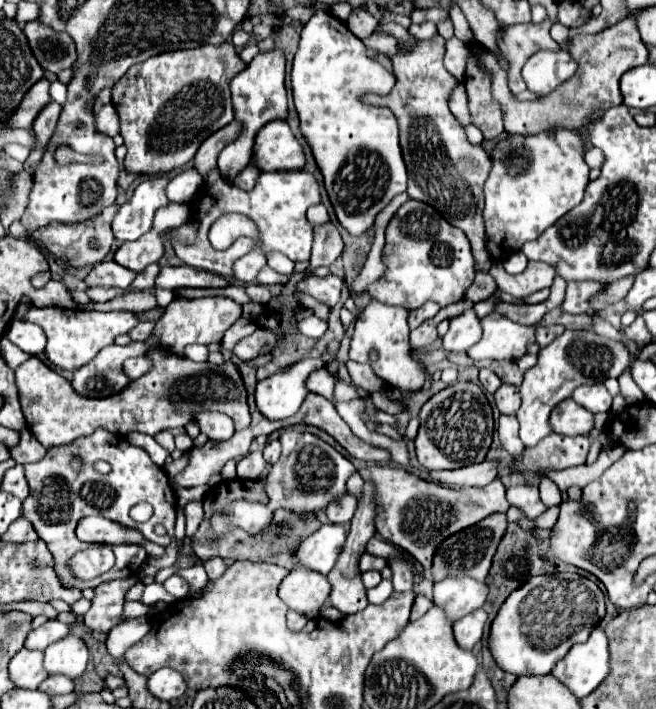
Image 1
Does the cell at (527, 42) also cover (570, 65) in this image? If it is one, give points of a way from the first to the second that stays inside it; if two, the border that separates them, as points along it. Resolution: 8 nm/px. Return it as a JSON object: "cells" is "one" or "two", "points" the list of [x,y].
{"cells":"two","points":[[526,89],[526,84],[522,77],[522,69],[529,61],[529,58],[541,50],[559,51],[564,47]]}

